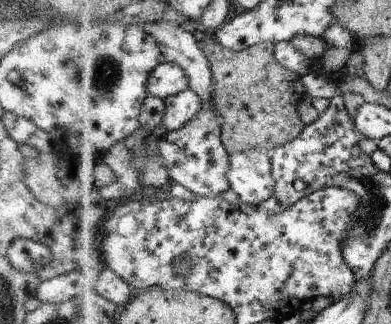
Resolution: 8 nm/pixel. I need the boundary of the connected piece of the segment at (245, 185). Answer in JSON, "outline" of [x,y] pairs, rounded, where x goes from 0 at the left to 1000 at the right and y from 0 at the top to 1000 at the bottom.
{"outline":[[[660,457],[637,475],[588,478],[593,519],[583,549],[593,583],[632,627],[675,630],[703,608],[708,556],[698,537],[696,472]]]}

